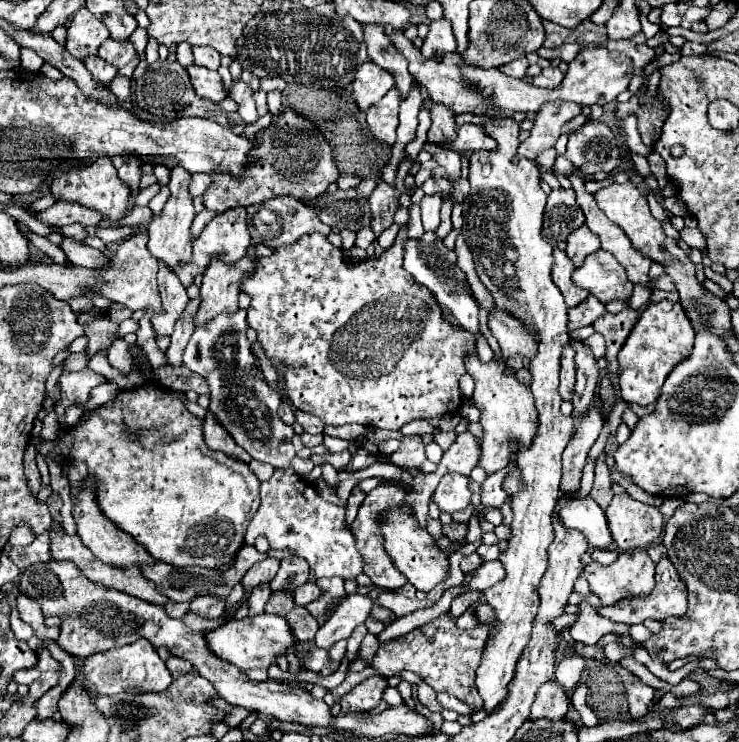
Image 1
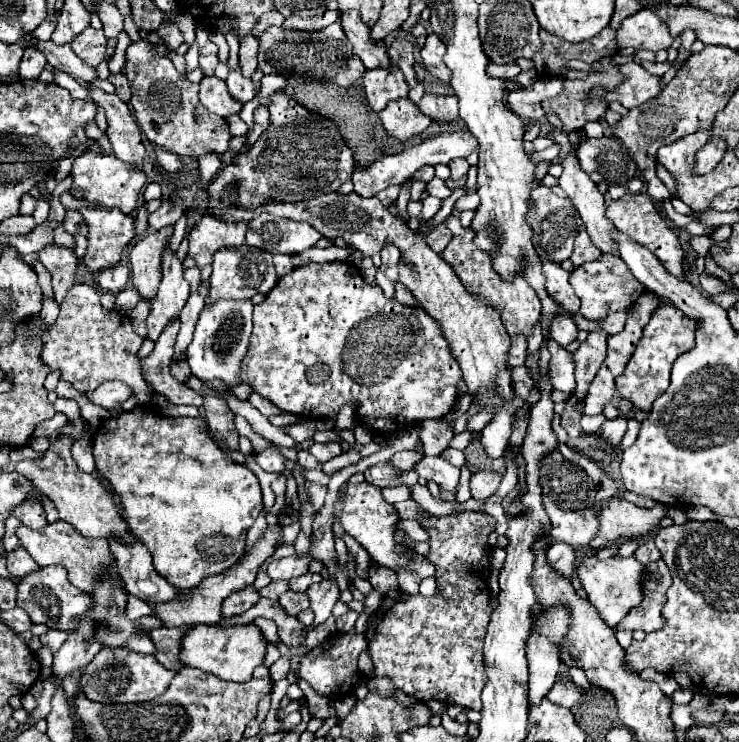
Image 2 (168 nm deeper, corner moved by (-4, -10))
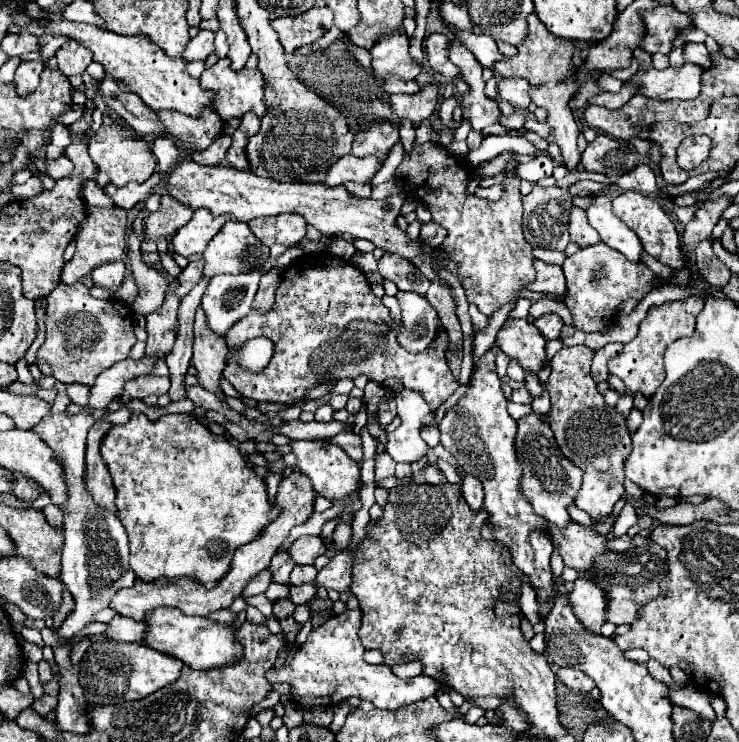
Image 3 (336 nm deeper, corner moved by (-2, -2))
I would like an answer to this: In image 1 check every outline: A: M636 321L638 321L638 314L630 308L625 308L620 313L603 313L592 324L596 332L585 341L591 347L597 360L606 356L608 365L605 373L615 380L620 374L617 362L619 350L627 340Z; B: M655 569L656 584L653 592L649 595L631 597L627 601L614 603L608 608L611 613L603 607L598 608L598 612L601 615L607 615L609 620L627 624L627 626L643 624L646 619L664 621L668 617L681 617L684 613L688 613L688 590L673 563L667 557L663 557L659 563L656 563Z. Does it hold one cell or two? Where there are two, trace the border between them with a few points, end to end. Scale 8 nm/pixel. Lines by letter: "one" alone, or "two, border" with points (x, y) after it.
A: two, border (595, 332), (598, 332), (604, 339), (606, 355)
B: one

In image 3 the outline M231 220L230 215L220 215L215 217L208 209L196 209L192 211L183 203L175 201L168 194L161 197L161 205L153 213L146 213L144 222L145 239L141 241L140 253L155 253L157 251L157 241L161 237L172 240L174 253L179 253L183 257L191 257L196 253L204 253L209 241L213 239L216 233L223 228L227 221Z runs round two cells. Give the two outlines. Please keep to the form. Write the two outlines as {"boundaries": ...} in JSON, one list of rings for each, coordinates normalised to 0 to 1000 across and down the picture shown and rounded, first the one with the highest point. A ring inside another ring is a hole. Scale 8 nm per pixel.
{"boundaries":[[[[227,261],[221,263],[218,265],[217,279],[211,282],[208,287],[198,287],[196,290],[196,322],[191,325],[189,341],[210,341],[212,338],[212,325],[215,325],[218,319],[231,322],[241,309],[245,309],[245,306],[249,306],[249,303],[256,299],[261,286],[260,282],[249,278],[248,274],[237,271],[237,268],[231,267]]],[[[265,282],[256,299],[233,318],[235,341],[253,348],[265,341],[276,341],[283,325],[310,296],[311,290],[291,292],[281,282]]]]}

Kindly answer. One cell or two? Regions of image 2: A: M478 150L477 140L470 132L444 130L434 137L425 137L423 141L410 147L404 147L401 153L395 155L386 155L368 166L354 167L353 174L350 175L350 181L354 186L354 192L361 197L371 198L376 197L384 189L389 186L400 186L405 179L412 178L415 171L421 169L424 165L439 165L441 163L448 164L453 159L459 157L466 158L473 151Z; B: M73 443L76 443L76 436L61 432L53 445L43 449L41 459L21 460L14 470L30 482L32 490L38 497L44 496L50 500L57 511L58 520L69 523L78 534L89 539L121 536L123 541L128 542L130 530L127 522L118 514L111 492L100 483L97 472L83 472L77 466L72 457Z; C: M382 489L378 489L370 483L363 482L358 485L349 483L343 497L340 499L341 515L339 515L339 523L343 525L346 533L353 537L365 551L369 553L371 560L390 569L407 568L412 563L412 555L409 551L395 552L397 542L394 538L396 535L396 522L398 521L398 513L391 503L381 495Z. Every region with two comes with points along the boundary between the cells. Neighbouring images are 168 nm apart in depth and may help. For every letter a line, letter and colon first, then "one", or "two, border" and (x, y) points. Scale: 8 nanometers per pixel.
A: one
B: one
C: one

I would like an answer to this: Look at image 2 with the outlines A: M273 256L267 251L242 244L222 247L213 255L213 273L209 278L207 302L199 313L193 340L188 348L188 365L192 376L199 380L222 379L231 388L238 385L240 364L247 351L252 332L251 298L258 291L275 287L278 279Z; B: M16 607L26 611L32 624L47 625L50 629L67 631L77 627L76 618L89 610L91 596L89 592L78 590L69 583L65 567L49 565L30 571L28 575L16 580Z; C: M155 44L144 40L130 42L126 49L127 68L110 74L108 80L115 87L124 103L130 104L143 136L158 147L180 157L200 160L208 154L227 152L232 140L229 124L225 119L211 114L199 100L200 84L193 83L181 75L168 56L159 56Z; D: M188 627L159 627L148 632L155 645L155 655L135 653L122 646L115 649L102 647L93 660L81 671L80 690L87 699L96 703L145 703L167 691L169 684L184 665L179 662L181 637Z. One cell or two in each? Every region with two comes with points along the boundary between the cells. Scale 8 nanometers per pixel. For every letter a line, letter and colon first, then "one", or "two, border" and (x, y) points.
A: two, border (250, 298), (218, 298), (207, 301)
B: one
C: two, border (123, 71), (129, 87), (130, 103)
D: two, border (153, 657), (162, 665), (171, 668), (175, 672)

